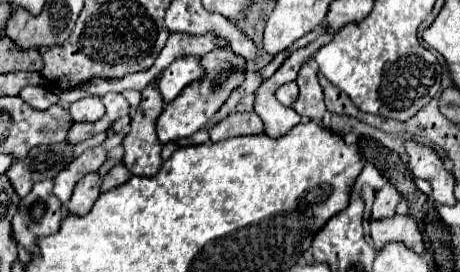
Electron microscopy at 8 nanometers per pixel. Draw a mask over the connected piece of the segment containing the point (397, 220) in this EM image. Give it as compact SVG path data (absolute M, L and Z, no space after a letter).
M394 215L390 219L372 219L370 235L374 239L376 249L380 249L388 241L402 241L406 247L414 249L416 253L424 251L418 223L414 217L408 217L408 215Z

